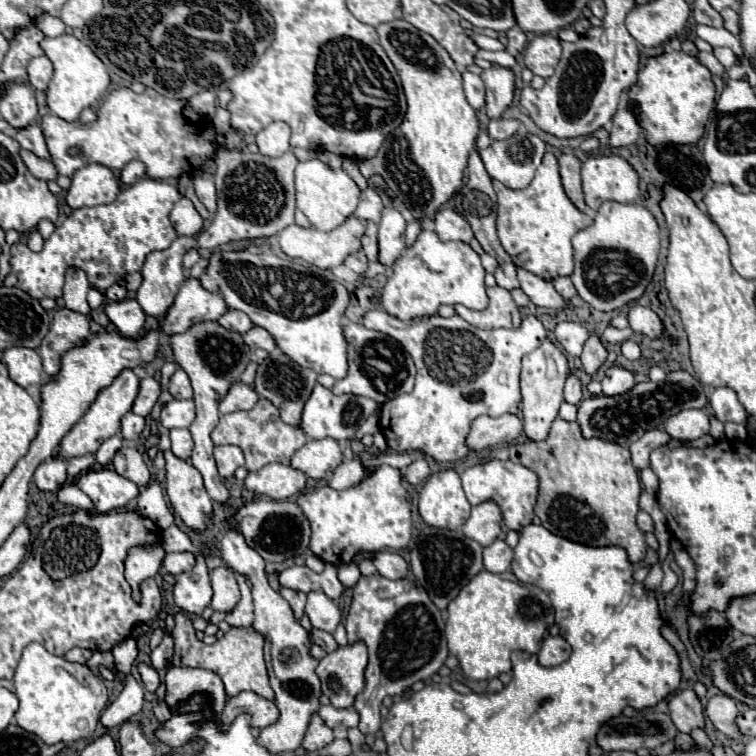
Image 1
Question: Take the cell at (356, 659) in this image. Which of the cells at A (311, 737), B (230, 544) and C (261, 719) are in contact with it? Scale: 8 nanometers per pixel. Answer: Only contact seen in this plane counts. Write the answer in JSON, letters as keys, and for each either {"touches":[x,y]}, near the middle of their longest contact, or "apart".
{"A":"apart","B":{"touches":[318,678]},"C":"apart"}

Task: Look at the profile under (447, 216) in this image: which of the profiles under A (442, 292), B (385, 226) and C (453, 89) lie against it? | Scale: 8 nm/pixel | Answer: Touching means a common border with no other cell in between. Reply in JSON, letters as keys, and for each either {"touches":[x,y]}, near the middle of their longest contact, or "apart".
{"A":{"touches":[446,241]},"B":"apart","C":{"touches":[436,211]}}

